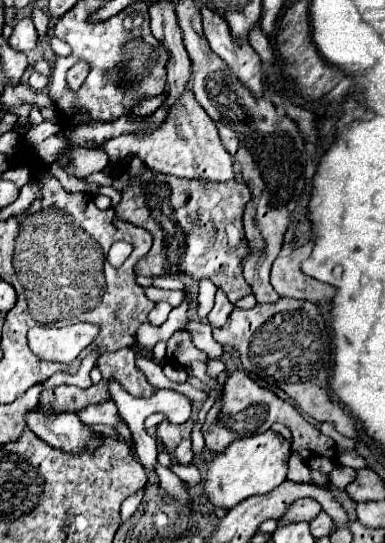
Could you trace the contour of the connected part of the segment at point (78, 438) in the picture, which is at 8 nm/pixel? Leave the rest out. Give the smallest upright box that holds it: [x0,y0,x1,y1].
[26,406,100,452]

